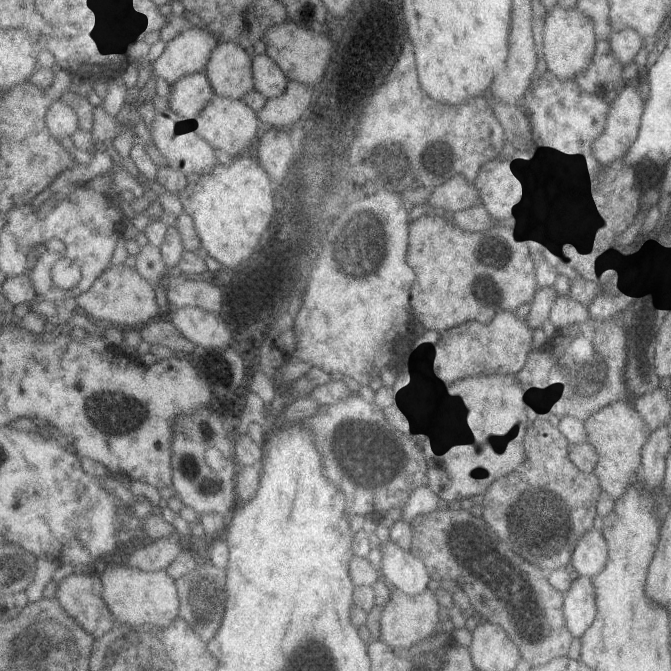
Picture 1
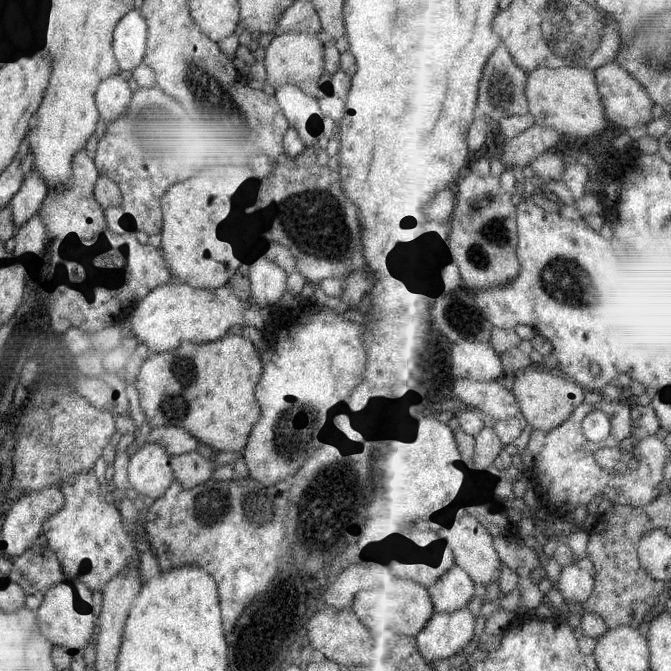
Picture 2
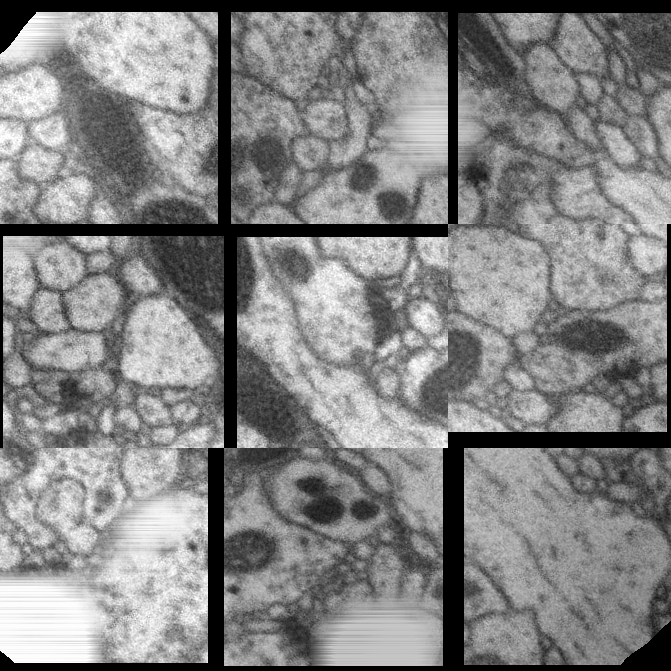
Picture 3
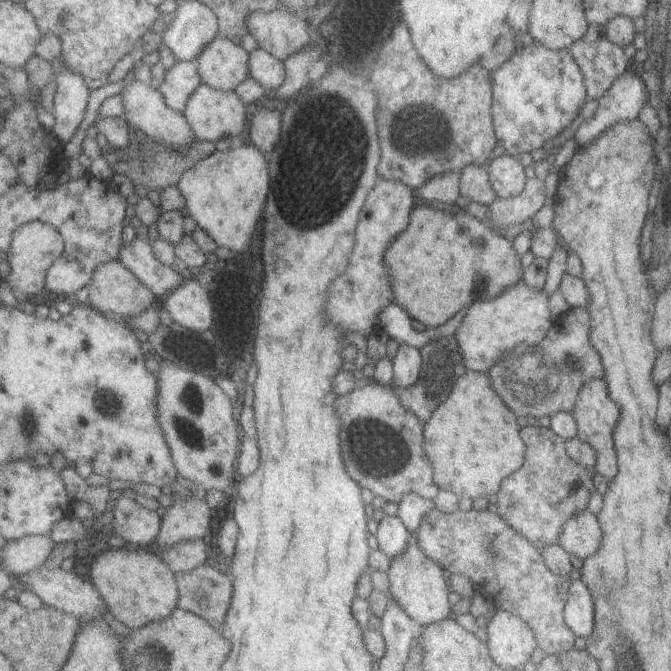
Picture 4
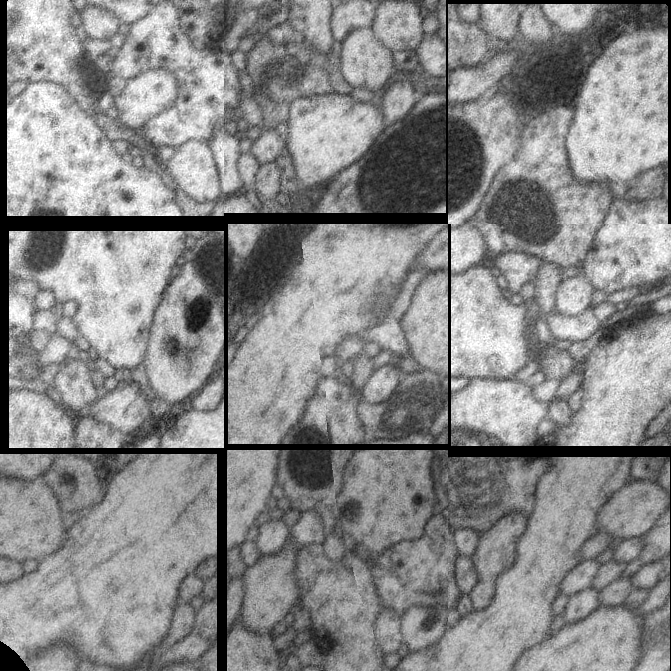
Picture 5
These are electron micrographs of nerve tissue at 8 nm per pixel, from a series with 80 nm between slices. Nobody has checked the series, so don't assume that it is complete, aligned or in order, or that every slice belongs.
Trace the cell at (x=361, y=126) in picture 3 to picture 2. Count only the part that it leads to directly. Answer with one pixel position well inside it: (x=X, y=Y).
(x=177, y=441)

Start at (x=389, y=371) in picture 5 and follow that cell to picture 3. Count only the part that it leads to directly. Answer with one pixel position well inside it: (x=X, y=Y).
(x=420, y=314)

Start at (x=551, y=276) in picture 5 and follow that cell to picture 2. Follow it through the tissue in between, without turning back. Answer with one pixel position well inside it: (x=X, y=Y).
(x=191, y=468)

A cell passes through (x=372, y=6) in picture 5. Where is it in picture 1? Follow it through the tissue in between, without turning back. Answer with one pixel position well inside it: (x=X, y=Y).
(x=190, y=96)

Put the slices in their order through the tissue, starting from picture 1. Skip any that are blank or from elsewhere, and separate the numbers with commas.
1, 2, 3, 4, 5

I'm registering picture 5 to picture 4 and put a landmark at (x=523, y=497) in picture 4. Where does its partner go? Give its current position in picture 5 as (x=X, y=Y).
(x=395, y=569)

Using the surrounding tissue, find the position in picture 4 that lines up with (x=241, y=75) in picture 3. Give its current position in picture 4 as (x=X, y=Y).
(x=484, y=86)

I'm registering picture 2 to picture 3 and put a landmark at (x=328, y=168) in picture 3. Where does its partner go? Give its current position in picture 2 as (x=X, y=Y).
(x=189, y=448)

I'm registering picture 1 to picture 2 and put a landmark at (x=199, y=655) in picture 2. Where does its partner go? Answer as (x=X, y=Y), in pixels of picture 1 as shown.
(x=429, y=8)

